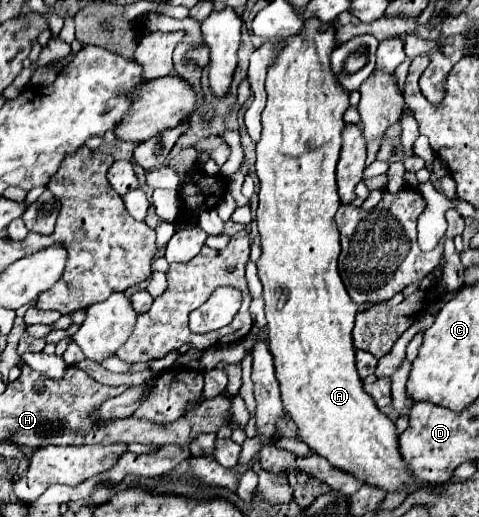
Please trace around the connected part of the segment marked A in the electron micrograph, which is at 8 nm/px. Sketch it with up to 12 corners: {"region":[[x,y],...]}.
{"region":[[334,30],[268,70],[256,222],[296,438],[412,494],[338,274]]}

